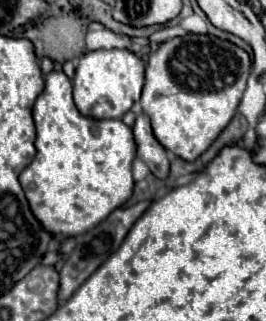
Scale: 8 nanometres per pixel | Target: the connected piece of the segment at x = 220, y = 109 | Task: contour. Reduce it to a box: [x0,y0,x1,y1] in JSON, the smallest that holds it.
[140,34,250,162]

